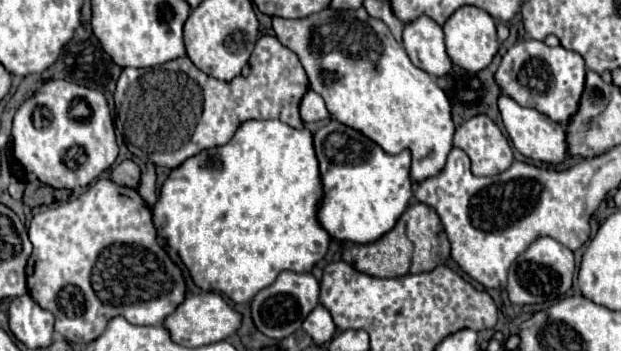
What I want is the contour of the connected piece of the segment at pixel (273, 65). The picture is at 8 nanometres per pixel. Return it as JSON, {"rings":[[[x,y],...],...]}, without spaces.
{"rings":[[[264,35],[258,39],[252,55],[250,55],[250,75],[236,77],[230,83],[218,81],[200,69],[188,57],[180,57],[156,67],[148,69],[132,69],[126,67],[118,79],[114,103],[116,103],[116,119],[122,121],[124,127],[124,143],[130,153],[140,157],[142,161],[152,161],[158,167],[178,167],[188,157],[200,153],[202,149],[210,149],[216,145],[224,145],[232,139],[236,129],[250,119],[278,119],[294,129],[302,129],[304,123],[298,115],[300,99],[308,91],[308,77],[298,61],[296,53],[286,49],[276,37]]]}

